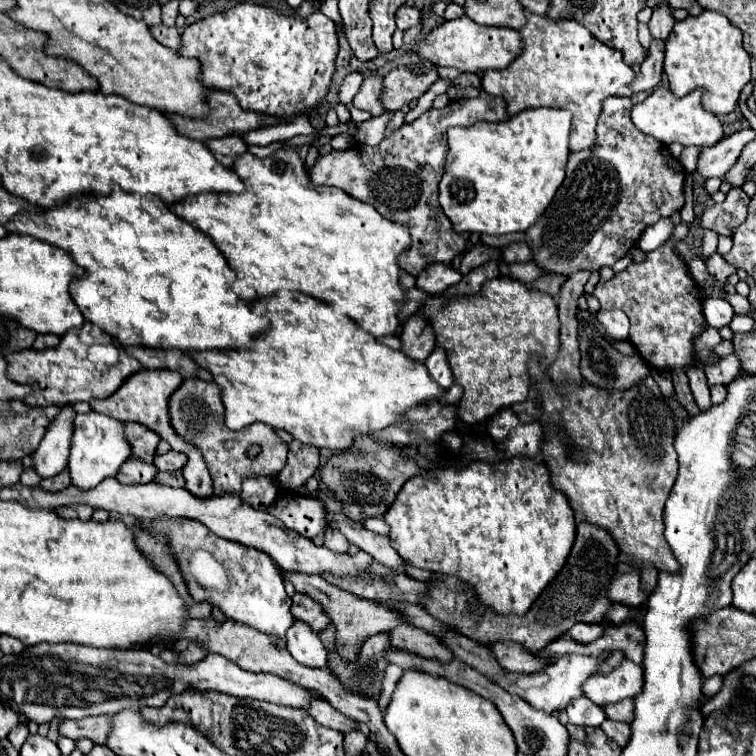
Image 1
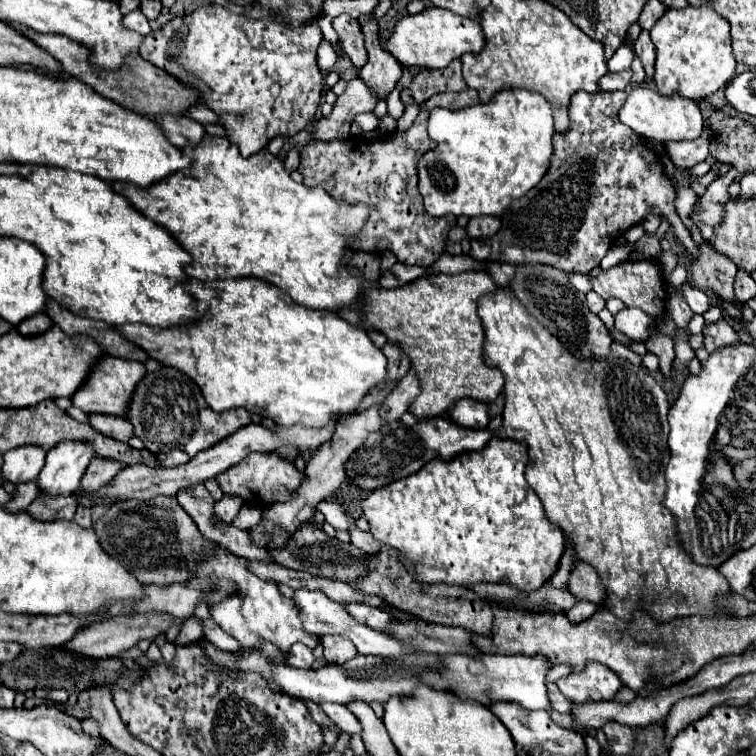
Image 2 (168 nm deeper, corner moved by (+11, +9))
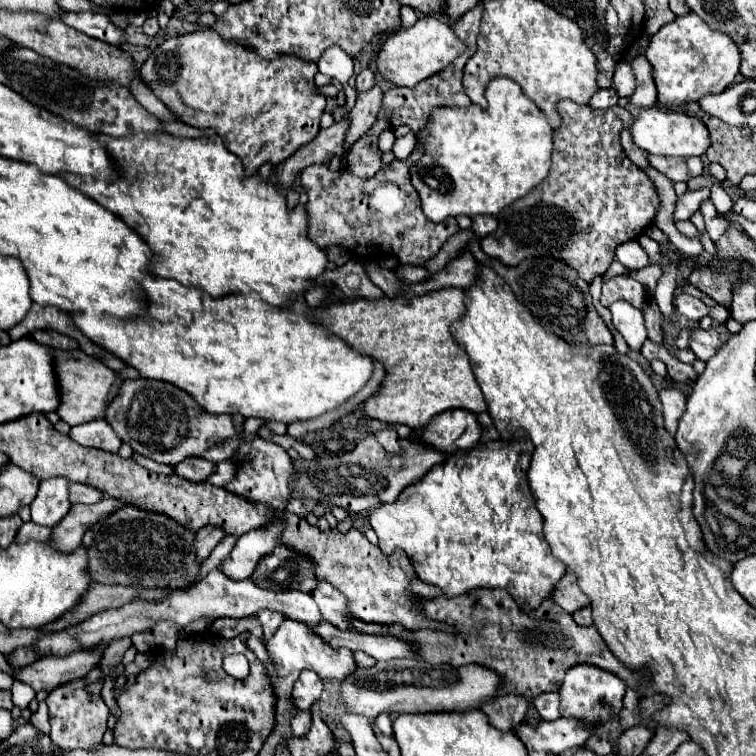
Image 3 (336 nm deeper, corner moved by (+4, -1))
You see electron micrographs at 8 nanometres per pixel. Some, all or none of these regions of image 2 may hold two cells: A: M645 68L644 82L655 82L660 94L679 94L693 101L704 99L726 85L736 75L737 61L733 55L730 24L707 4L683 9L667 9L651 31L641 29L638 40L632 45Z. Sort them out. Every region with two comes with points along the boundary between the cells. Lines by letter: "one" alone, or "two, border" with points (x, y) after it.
A: two, border (650, 31), (649, 35), (655, 51), (652, 80)

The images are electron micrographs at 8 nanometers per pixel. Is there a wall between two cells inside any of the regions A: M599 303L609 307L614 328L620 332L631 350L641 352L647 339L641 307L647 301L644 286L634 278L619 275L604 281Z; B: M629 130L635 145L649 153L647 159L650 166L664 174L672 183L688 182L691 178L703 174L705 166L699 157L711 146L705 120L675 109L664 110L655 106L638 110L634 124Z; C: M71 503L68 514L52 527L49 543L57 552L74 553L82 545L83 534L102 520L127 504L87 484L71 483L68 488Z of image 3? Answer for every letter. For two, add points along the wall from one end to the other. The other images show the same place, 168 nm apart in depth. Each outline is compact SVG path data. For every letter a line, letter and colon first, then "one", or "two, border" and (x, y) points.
A: two, border (608, 306), (613, 301), (625, 299), (640, 309)
B: two, border (649, 153), (664, 156), (682, 155), (685, 157), (698, 157)
C: two, border (104, 496), (94, 503), (73, 503), (71, 505)

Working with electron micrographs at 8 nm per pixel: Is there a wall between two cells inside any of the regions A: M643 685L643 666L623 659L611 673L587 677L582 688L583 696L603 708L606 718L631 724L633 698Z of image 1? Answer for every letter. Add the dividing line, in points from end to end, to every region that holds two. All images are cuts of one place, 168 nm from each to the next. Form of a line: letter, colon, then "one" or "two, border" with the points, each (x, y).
A: two, border (632, 698), (626, 697), (608, 703), (603, 708)

